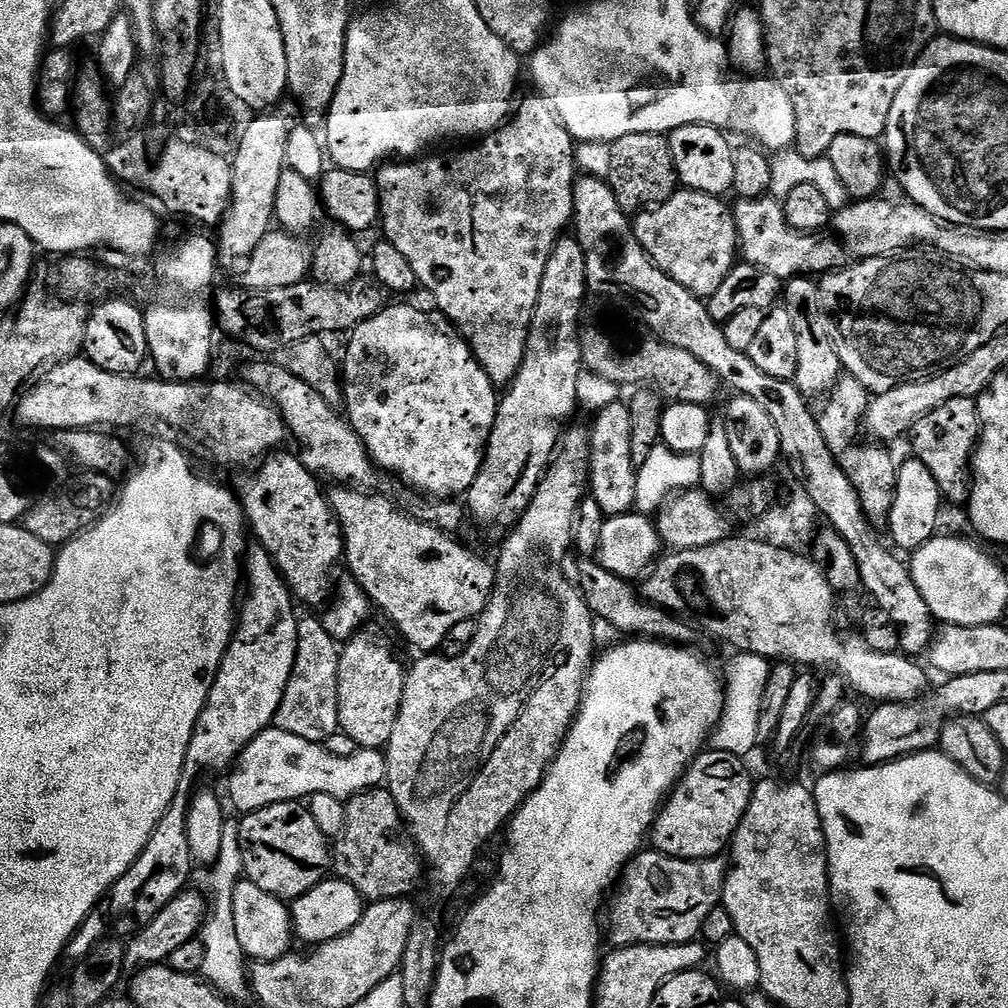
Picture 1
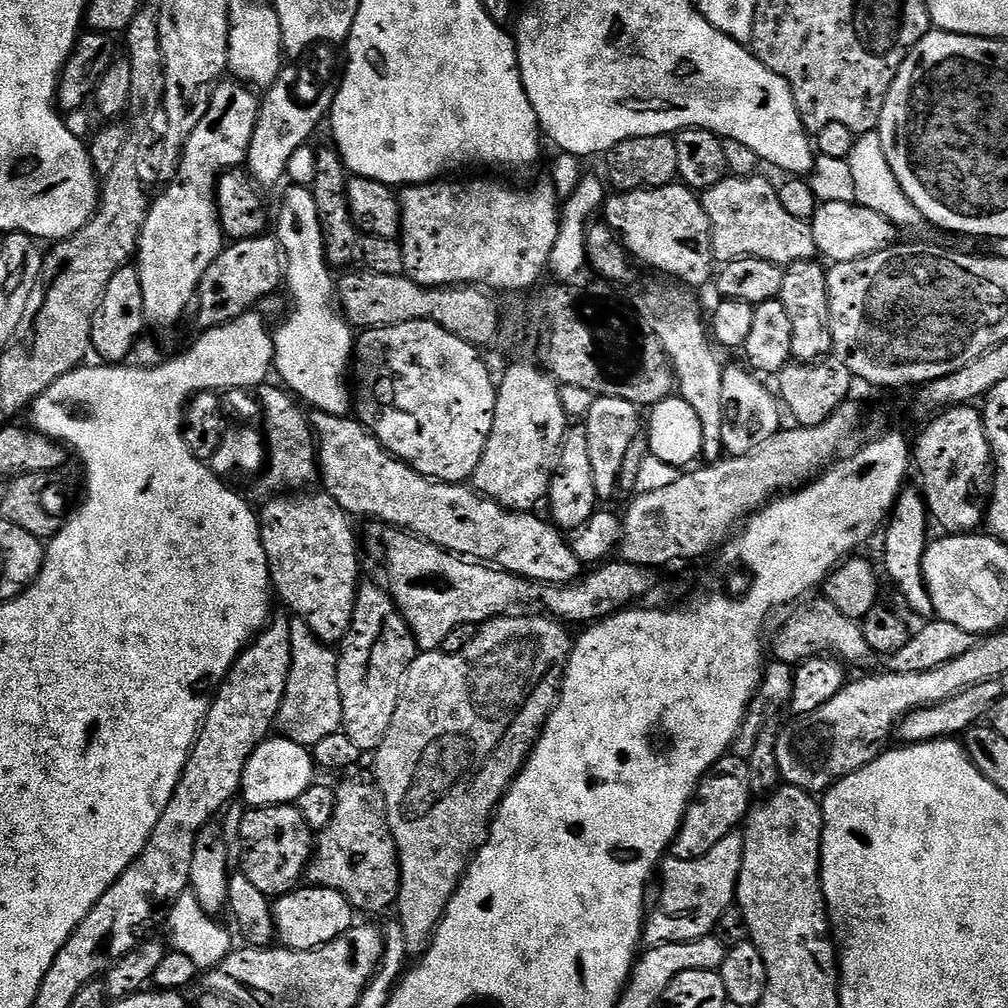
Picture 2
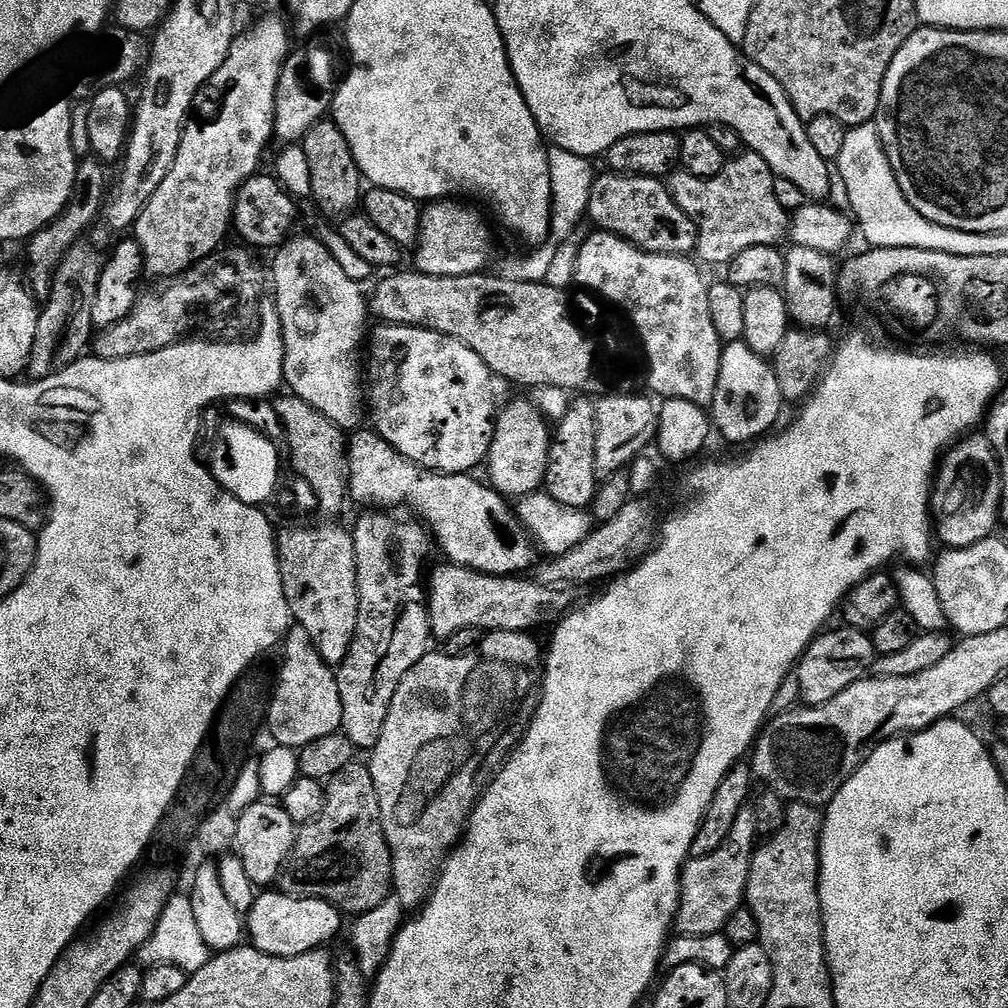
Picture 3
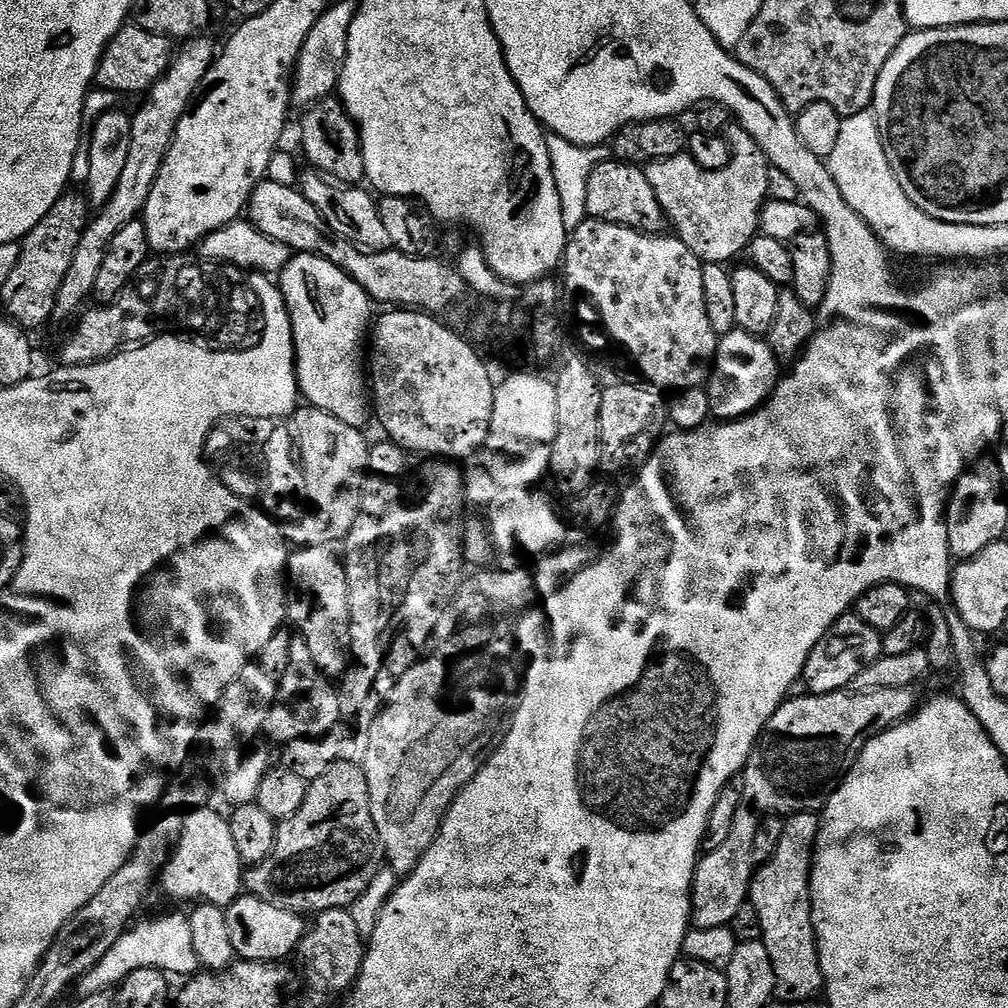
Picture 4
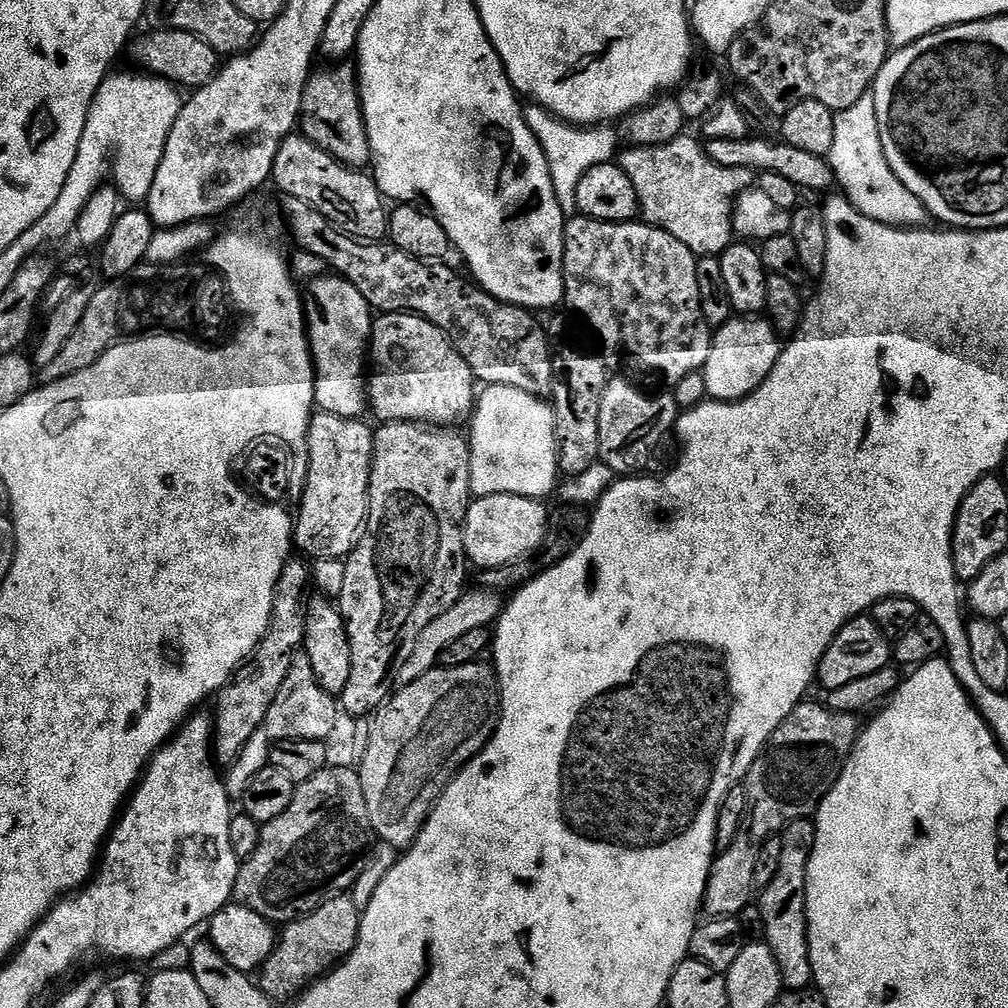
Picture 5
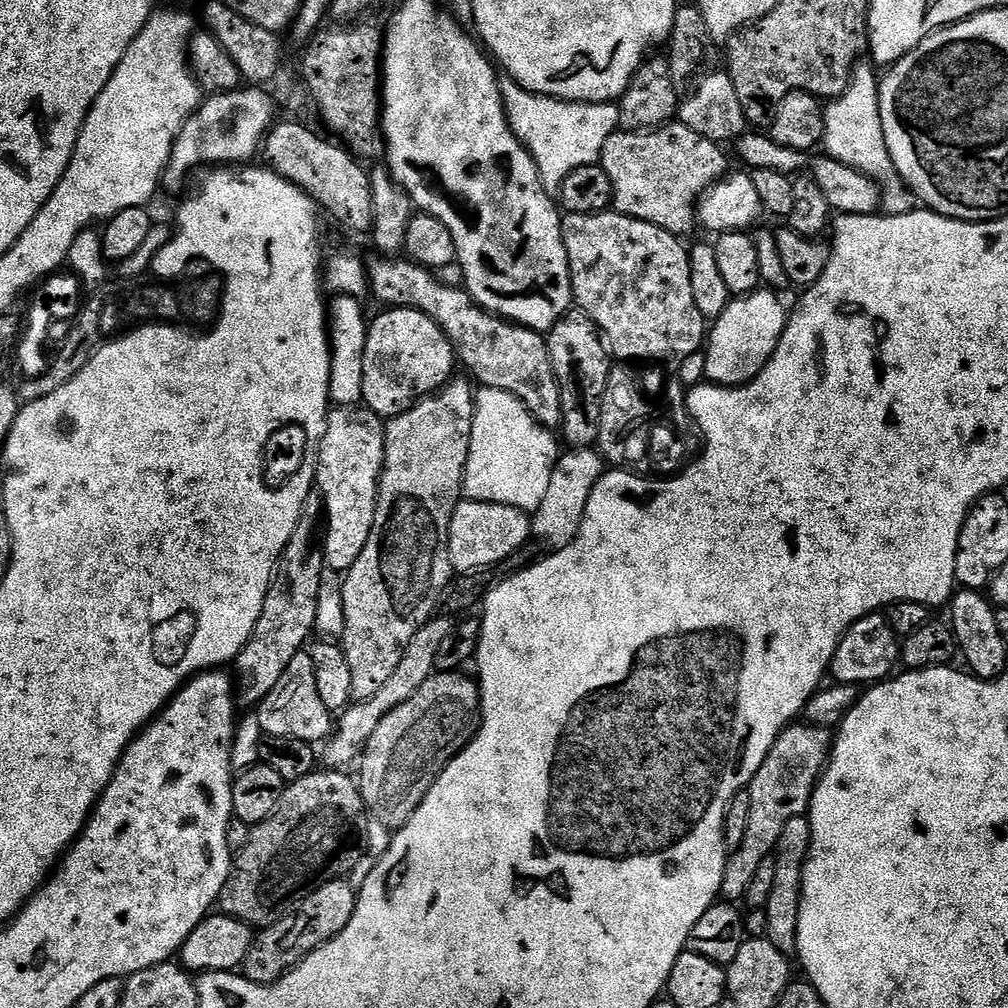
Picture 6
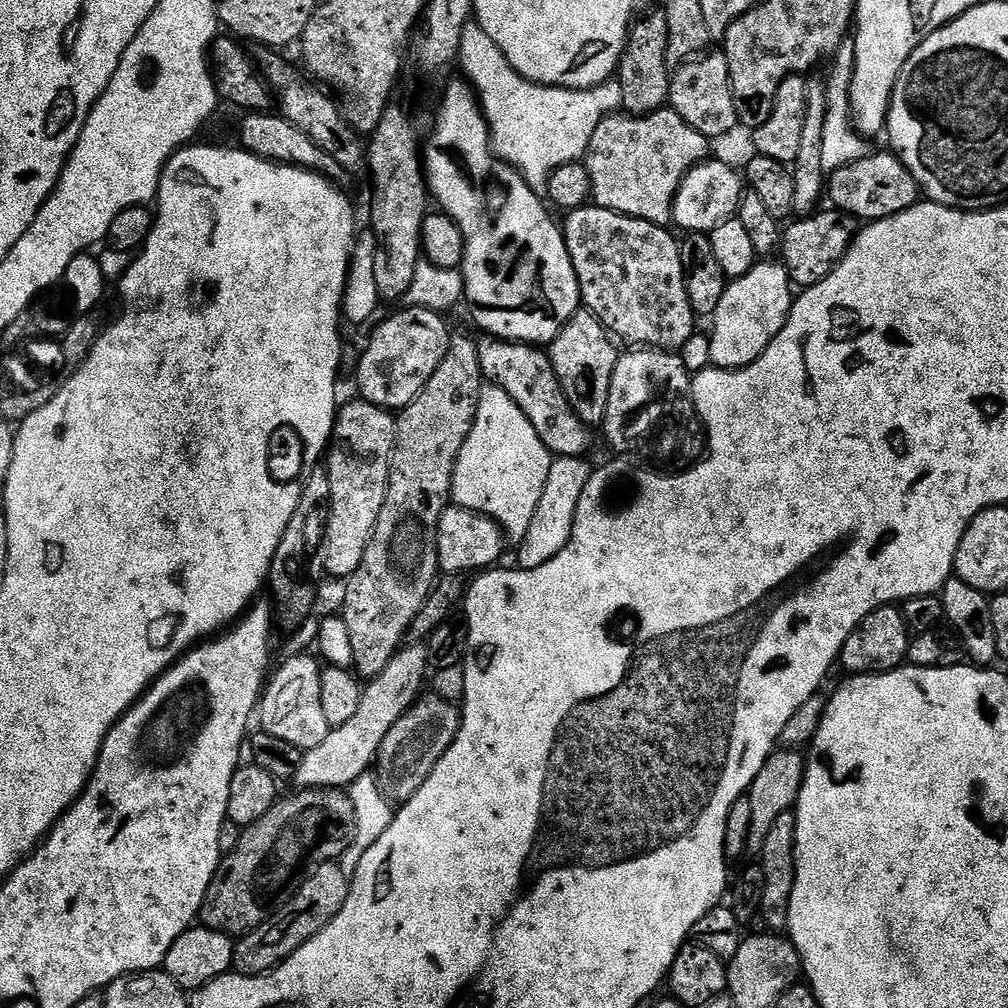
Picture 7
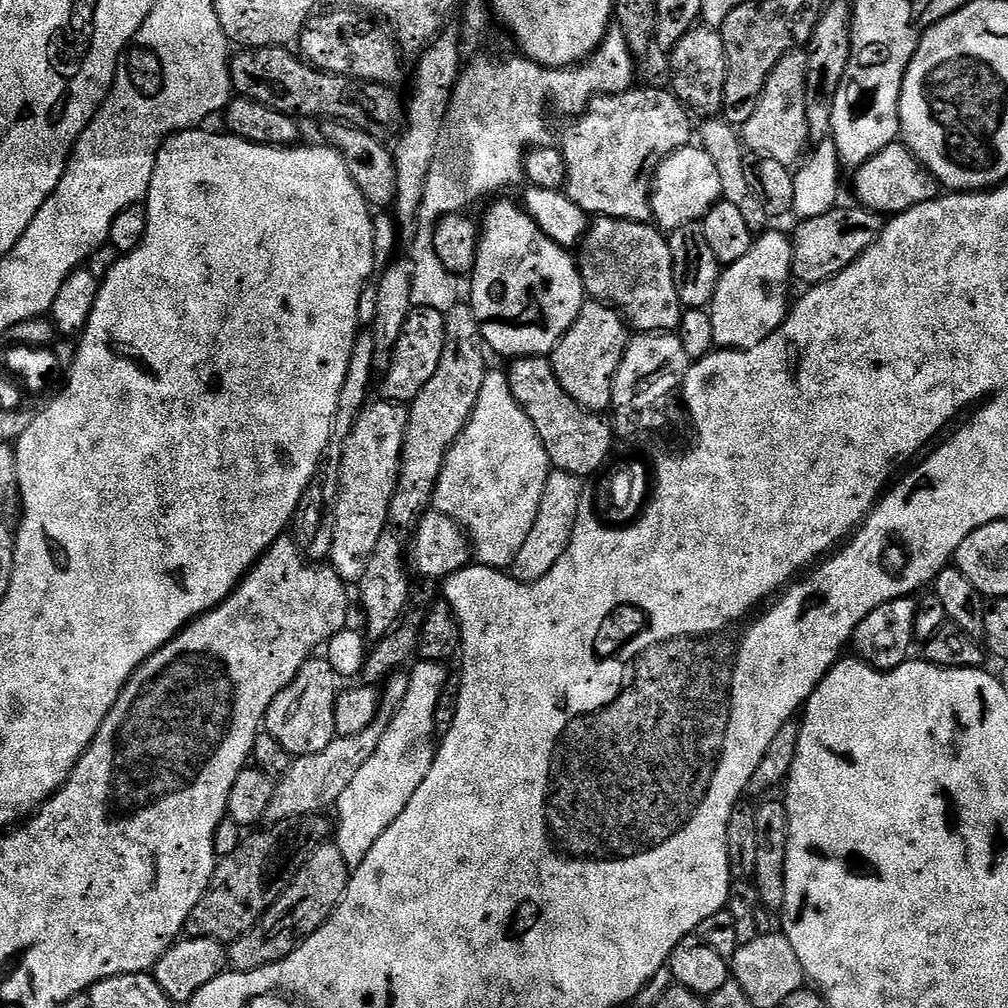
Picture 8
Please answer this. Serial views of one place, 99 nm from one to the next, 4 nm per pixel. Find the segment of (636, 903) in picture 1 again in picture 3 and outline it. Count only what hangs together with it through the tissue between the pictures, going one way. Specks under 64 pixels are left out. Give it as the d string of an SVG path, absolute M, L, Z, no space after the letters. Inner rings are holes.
M732 828L730 834L726 834L726 842L722 842L714 854L692 856L680 871L680 908L674 921L679 935L709 936L723 932L730 916L745 903L754 843L753 837L748 837L742 828Z

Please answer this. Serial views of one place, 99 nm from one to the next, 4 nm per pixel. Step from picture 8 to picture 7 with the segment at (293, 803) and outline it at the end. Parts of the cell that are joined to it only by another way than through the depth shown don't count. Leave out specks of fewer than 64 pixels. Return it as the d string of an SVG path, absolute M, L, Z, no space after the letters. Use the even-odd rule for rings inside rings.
M420 642L405 643L400 651L394 654L394 658L390 658L382 674L371 677L363 685L358 714L354 714L354 718L350 718L342 726L331 729L322 746L314 746L304 752L302 766L298 766L294 777L295 783L300 783L299 787L304 790L344 790L358 777L365 775L375 765L382 742L386 734L390 734L394 722L398 722L398 718L402 718L416 705L416 701L421 699L425 691L424 679L427 678L428 672L430 673L430 665L427 647Z

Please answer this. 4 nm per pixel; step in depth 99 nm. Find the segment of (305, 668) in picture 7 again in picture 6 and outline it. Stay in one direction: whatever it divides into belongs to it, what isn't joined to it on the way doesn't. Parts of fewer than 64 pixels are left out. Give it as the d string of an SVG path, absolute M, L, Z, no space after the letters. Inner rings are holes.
M311 651L299 652L286 666L286 674L278 681L278 686L258 705L260 712L260 732L274 738L298 738L313 746L327 741L334 731L334 713L328 709L318 695L318 685L314 682L314 662Z

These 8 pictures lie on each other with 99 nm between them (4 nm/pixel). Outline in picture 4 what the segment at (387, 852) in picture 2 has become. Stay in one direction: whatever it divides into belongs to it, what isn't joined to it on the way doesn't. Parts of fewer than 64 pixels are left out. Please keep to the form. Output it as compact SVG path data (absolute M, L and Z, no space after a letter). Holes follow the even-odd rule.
M341 758L322 774L322 778L309 783L306 802L298 806L298 814L279 821L270 854L260 864L247 869L243 887L251 895L262 898L262 902L278 906L278 910L319 914L335 908L351 909L352 904L362 898L370 882L374 882L374 874L378 874L385 864L384 848L372 817L366 774L359 763L351 764L348 758Z

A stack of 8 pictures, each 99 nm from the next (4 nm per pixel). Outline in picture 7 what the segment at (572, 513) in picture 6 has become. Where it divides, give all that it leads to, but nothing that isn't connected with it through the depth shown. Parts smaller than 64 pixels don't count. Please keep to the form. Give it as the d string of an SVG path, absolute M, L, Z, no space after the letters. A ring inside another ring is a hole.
M557 456L553 459L550 474L546 474L546 486L542 489L538 510L534 510L534 518L530 522L530 530L526 530L526 538L518 542L520 553L515 563L521 569L534 570L538 566L546 566L550 558L558 558L558 554L562 554L564 547L571 542L578 498L584 496L586 484L592 480L594 473L588 462L583 456Z

